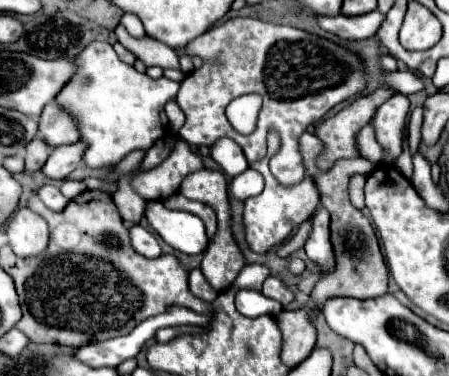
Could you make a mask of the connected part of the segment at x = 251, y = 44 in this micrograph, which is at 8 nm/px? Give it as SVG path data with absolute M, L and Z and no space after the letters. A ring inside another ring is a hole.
M231 18L221 22L195 38L195 42L187 46L187 52L201 56L205 64L181 82L177 102L185 114L185 124L179 136L195 146L213 146L219 138L231 138L241 146L249 162L257 162L267 154L265 136L269 128L273 128L281 134L281 150L269 158L269 168L285 186L301 182L305 176L299 136L333 106L367 88L363 56L305 30L255 18ZM251 92L263 96L263 106L255 132L243 136L227 122L225 108L233 98Z

